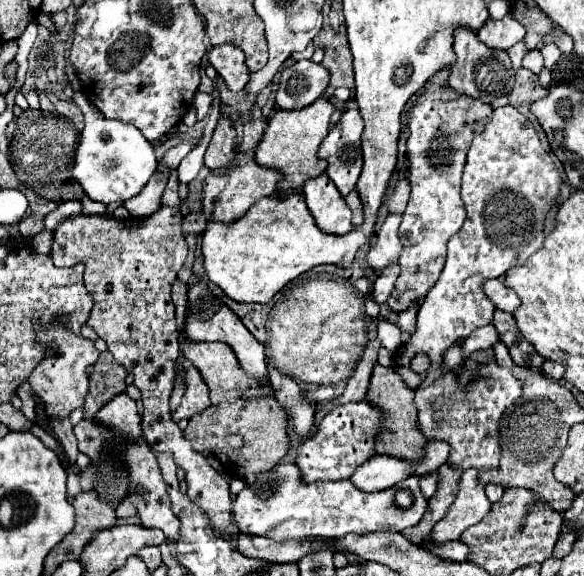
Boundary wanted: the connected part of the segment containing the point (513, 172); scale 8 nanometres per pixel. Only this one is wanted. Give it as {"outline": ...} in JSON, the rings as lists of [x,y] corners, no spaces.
{"outline":[[[511,105],[495,109],[495,111],[493,111],[493,119],[491,119],[491,123],[487,123],[485,131],[473,139],[471,149],[469,149],[469,153],[467,153],[467,165],[465,165],[465,171],[463,171],[463,187],[461,187],[461,195],[463,195],[463,201],[465,201],[465,207],[467,207],[467,219],[465,219],[461,231],[455,235],[455,239],[451,237],[451,241],[449,241],[449,251],[447,251],[447,263],[445,263],[445,267],[443,267],[443,271],[441,271],[437,283],[431,287],[431,291],[425,295],[425,299],[423,299],[423,303],[421,303],[421,307],[419,307],[419,315],[417,315],[417,331],[411,335],[411,339],[409,339],[407,343],[403,343],[403,345],[399,347],[399,351],[395,353],[395,359],[393,359],[393,369],[403,377],[403,381],[405,381],[411,389],[417,389],[419,383],[427,377],[427,375],[417,375],[417,373],[411,369],[411,365],[409,365],[411,359],[413,359],[417,353],[425,353],[425,355],[431,359],[431,369],[427,371],[427,373],[431,373],[431,371],[435,371],[435,369],[441,365],[441,357],[443,357],[443,353],[445,353],[447,347],[451,347],[453,343],[461,343],[461,341],[465,341],[465,339],[467,339],[477,327],[483,327],[483,325],[487,325],[487,323],[493,321],[495,305],[493,305],[493,301],[487,299],[487,295],[483,293],[483,283],[485,283],[487,279],[495,279],[495,277],[505,275],[505,273],[507,273],[511,267],[515,267],[515,265],[523,265],[523,263],[525,263],[535,251],[539,251],[539,249],[543,247],[543,239],[545,239],[545,235],[543,235],[543,229],[545,229],[545,217],[547,217],[549,209],[551,209],[553,205],[559,203],[561,183],[563,183],[563,181],[561,181],[561,175],[559,175],[559,171],[557,171],[553,159],[549,157],[549,153],[543,149],[543,145],[541,145],[541,141],[539,141],[539,135],[537,135],[537,131],[535,131],[535,127],[533,127],[533,123],[531,123],[525,115],[521,115],[515,107],[511,107]]]}

